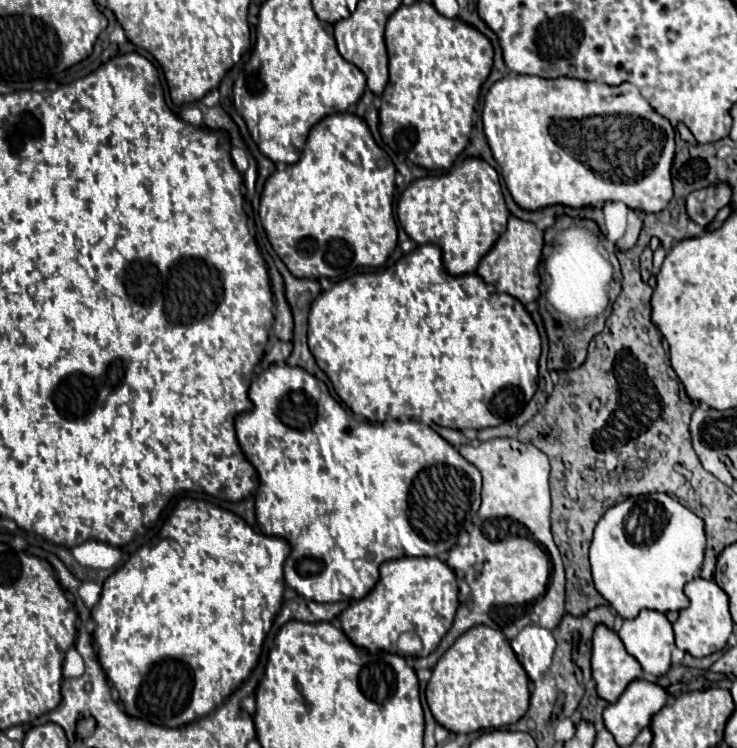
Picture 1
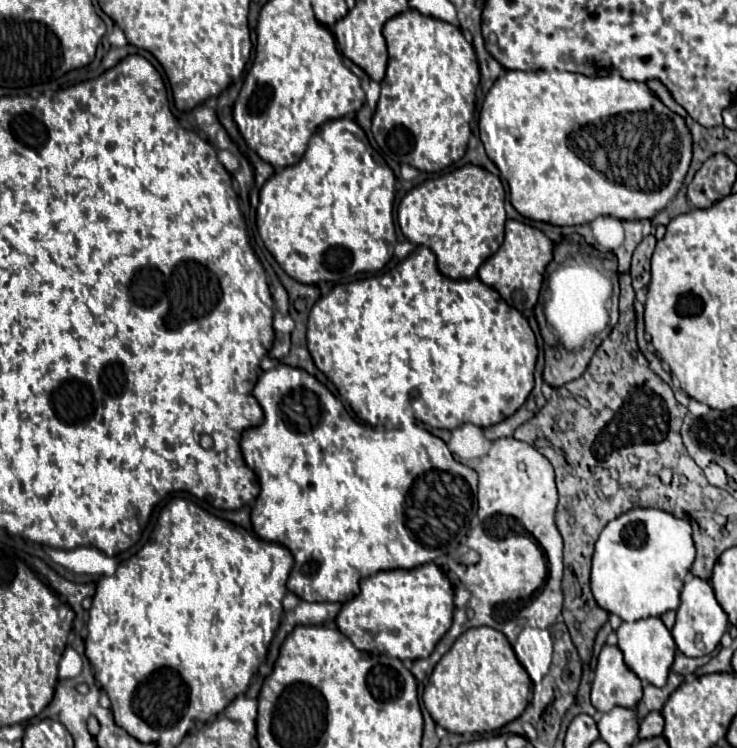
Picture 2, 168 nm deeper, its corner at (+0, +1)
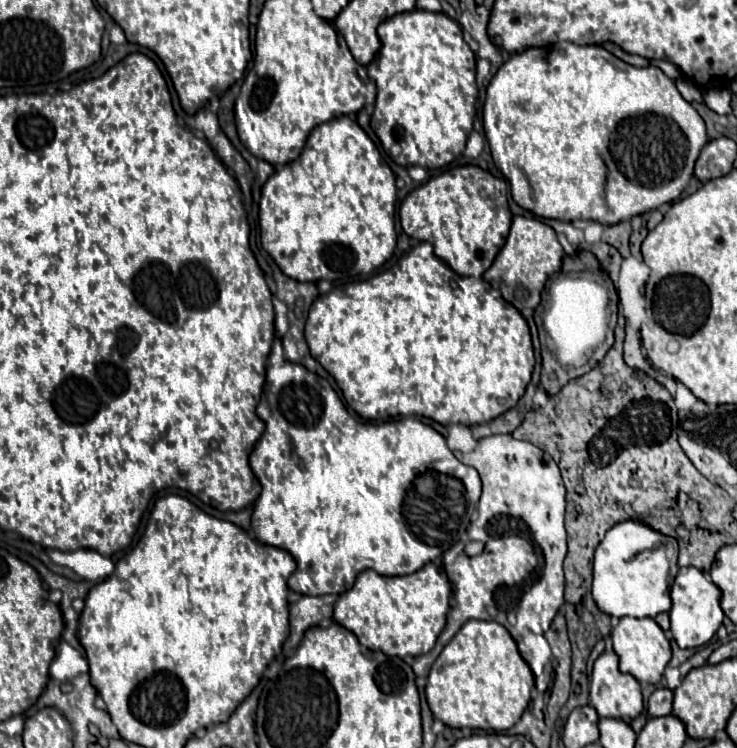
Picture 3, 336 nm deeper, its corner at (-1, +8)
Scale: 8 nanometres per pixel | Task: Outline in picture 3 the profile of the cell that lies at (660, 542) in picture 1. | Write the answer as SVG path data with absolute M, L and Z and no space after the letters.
M619 522L615 524L605 538L601 540L597 552L595 552L595 566L593 566L593 600L599 606L601 612L613 616L613 618L655 618L659 612L669 612L671 610L671 598L669 590L671 584L679 572L677 566L677 556L679 556L679 544L675 538L667 538L659 534L657 530L651 530L649 526L641 522Z

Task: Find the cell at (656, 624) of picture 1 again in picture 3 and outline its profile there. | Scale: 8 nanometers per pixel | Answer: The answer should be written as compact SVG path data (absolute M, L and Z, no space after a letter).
M619 618L611 630L613 650L619 656L619 670L631 674L637 682L659 684L663 670L671 660L671 646L653 618Z

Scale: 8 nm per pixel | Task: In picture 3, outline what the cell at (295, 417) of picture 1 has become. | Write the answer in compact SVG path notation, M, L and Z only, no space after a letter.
M285 362L279 368L277 366L267 368L267 382L265 382L265 388L263 388L261 402L257 406L257 416L265 422L265 432L263 432L261 440L255 444L249 462L251 462L251 468L257 476L257 480L261 482L263 490L261 490L261 496L255 502L251 528L255 532L257 540L261 540L263 544L283 548L295 558L297 570L291 574L291 578L287 582L293 592L299 592L299 594L305 594L305 596L341 594L347 588L351 588L357 574L361 570L367 570L367 568L375 570L383 576L413 574L421 566L425 566L427 562L433 562L435 558L439 558L451 544L459 542L461 534L467 530L471 516L475 512L475 506L479 502L479 496L481 496L479 474L475 472L475 468L459 462L453 456L453 452L447 448L445 438L437 430L433 430L431 426L423 424L421 420L405 418L405 420L391 420L391 422L385 422L385 424L365 424L365 422L353 418L347 412L347 408L343 406L343 402L339 400L339 396L335 394L335 390L329 386L327 380L315 376L305 366L293 364L293 362Z

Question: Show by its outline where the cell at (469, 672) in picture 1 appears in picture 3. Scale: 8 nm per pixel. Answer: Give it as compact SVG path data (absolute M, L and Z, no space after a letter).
M469 620L443 648L427 678L427 704L437 720L451 728L505 732L529 706L533 676L519 656L516 641L497 622Z

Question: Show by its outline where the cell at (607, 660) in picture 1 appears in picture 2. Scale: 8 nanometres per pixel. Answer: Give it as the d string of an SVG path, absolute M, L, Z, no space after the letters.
M604 645L598 655L596 677L592 681L592 705L606 713L612 707L636 707L642 697L642 683L624 663L618 647Z

